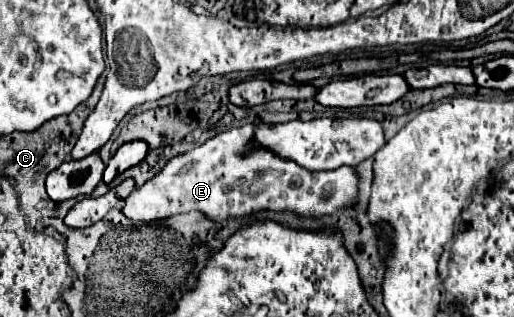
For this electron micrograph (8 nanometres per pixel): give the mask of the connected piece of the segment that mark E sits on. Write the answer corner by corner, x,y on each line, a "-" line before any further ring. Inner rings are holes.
246,124
220,132
202,146
170,158
156,178
150,178
124,200
124,214
132,220
152,222
176,214
200,212
212,222
228,222
262,212
266,208
278,212
290,210
302,218
320,220
334,212
356,206
360,184
356,168
342,166
338,170
310,172
302,170
302,166
296,162
278,158
266,150
250,150
250,138
254,138
256,128
258,124
-
186,162
192,162
194,168
182,174
180,170
-
258,174
264,174
264,178
254,178

